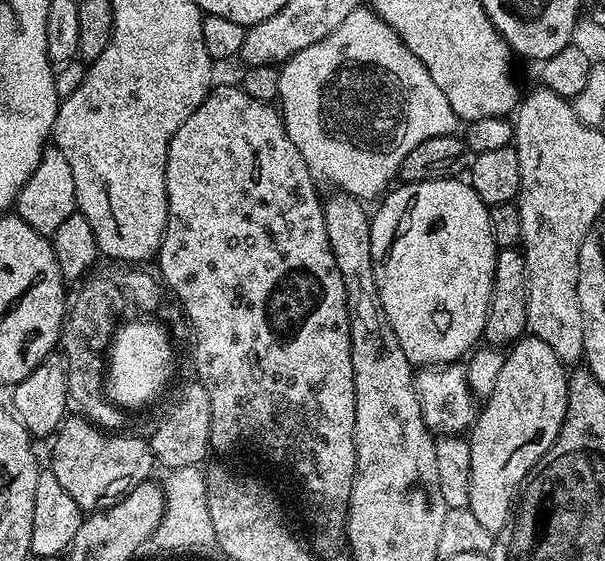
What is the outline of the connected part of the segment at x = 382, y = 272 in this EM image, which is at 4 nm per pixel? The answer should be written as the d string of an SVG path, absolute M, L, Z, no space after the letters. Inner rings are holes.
M445 177L439 181L421 181L411 185L399 184L397 186L399 189L391 188L381 198L380 204L382 206L376 211L373 210L370 219L372 267L376 275L376 287L380 295L380 303L384 307L384 315L388 315L388 323L392 323L392 331L396 331L396 339L400 339L400 347L404 347L404 355L408 355L411 365L415 367L437 367L461 362L483 340L484 323L488 319L494 268L496 267L499 248L492 239L489 208L480 199L480 195L476 195L476 191L469 183L465 180L458 180L454 177Z

